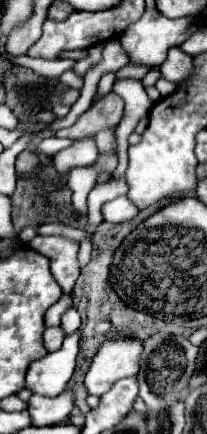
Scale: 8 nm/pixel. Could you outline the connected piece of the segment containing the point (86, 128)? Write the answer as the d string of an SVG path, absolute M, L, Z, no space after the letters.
M111 91L107 97L99 99L99 103L95 103L89 111L85 111L75 125L55 131L55 137L79 139L85 135L97 135L101 129L117 125L121 115L123 115L123 103L119 103L119 95Z

